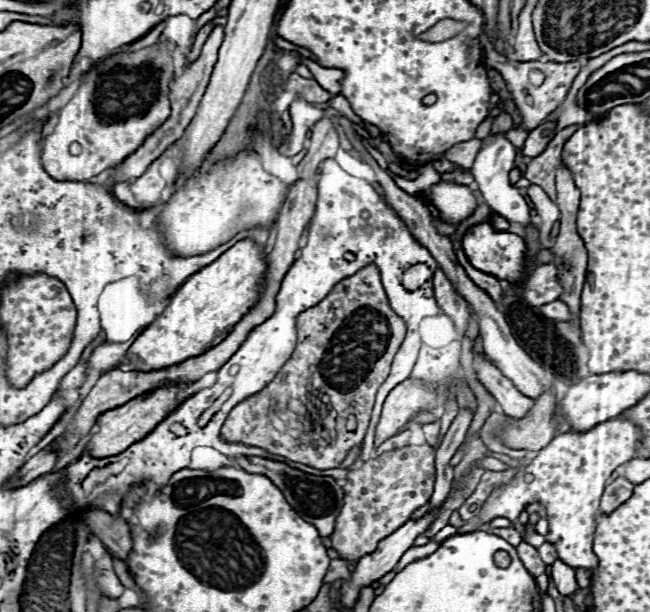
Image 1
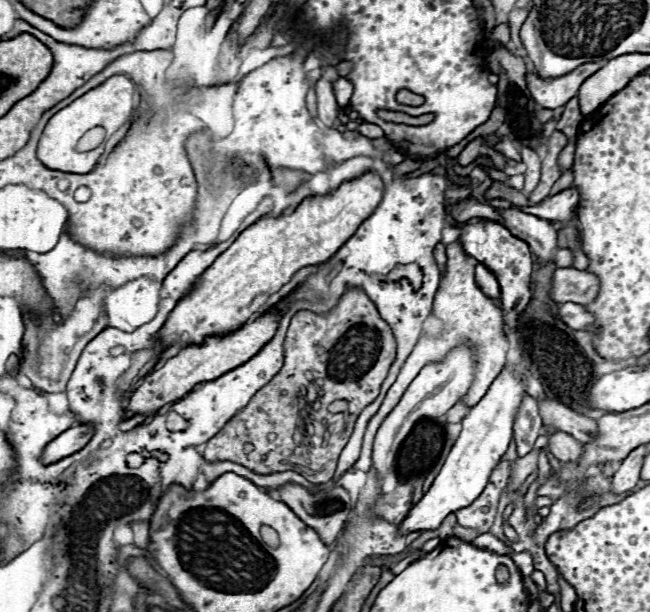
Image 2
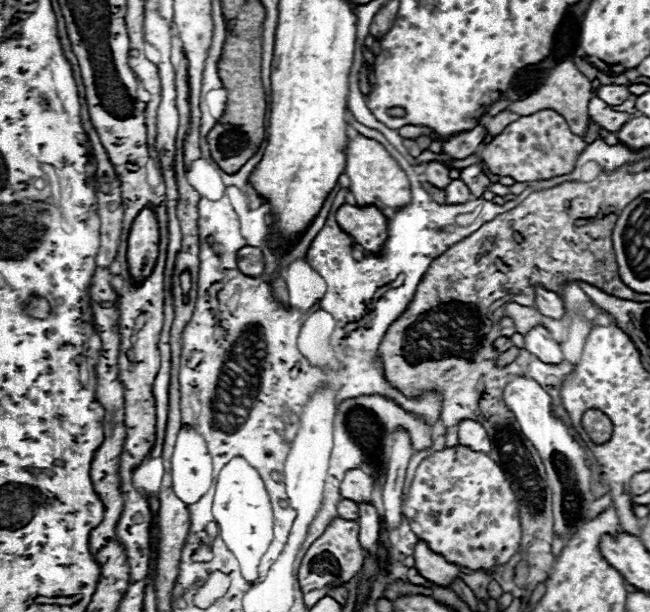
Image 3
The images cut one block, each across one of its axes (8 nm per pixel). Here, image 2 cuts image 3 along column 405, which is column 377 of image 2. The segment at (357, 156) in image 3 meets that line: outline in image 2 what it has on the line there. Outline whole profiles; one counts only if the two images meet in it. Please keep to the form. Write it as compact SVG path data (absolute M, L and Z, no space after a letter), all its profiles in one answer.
M366 170L362 176L342 182L330 194L314 194L312 198L302 200L290 214L260 218L214 260L196 286L176 304L158 338L168 348L172 344L186 346L186 342L202 342L206 334L226 334L236 330L256 314L274 292L288 284L294 272L304 266L326 262L336 254L354 230L374 214L382 196L382 178L374 170Z

